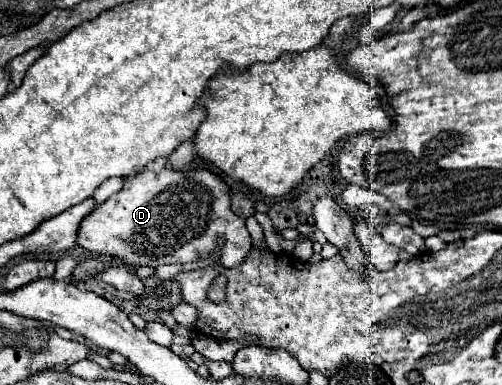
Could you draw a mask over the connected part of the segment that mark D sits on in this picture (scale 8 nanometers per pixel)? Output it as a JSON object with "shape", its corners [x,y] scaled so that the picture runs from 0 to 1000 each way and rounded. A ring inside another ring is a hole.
{"shape":[[[323,439],[311,455],[303,444],[283,444],[267,460],[255,460],[235,501],[219,506],[207,527],[187,538],[155,590],[151,636],[191,662],[219,662],[259,688],[291,688],[307,699],[335,683],[378,683],[394,673],[414,673],[426,652],[438,652],[442,662],[434,673],[434,688],[458,699],[474,694],[490,673],[502,642],[502,621],[490,600],[486,569],[458,548],[458,491],[442,470],[442,460],[426,455],[414,439],[386,439],[371,449]],[[438,616],[450,621],[442,642],[430,636]]]}

